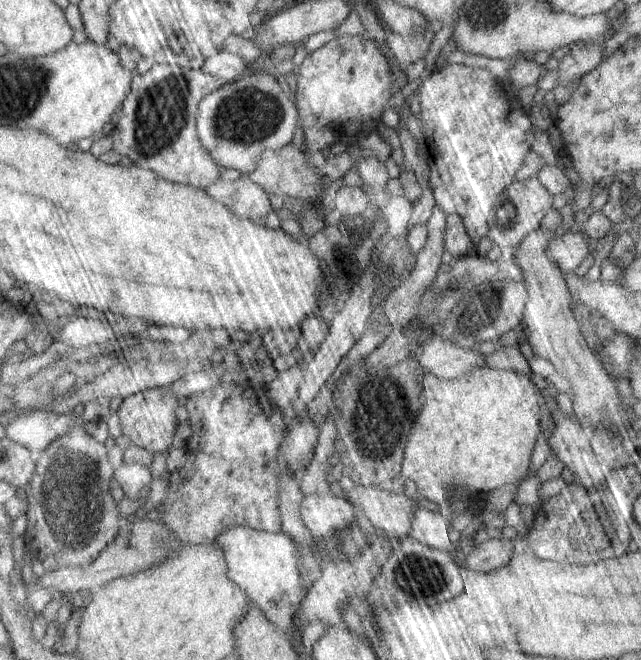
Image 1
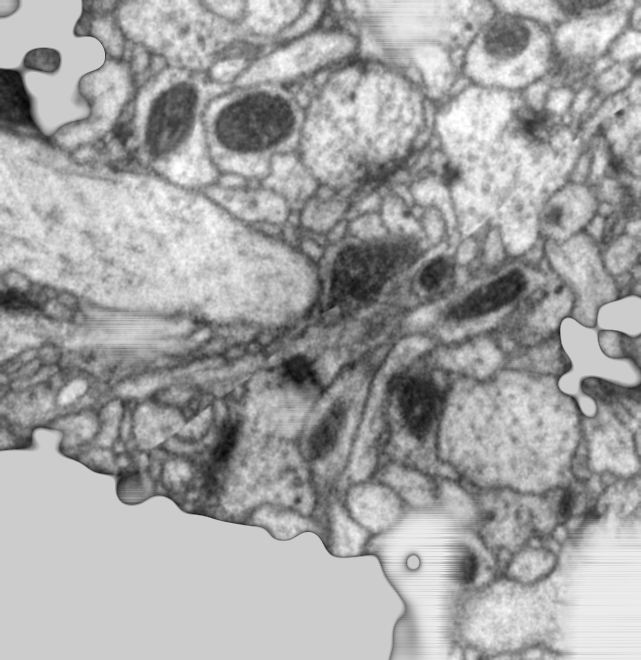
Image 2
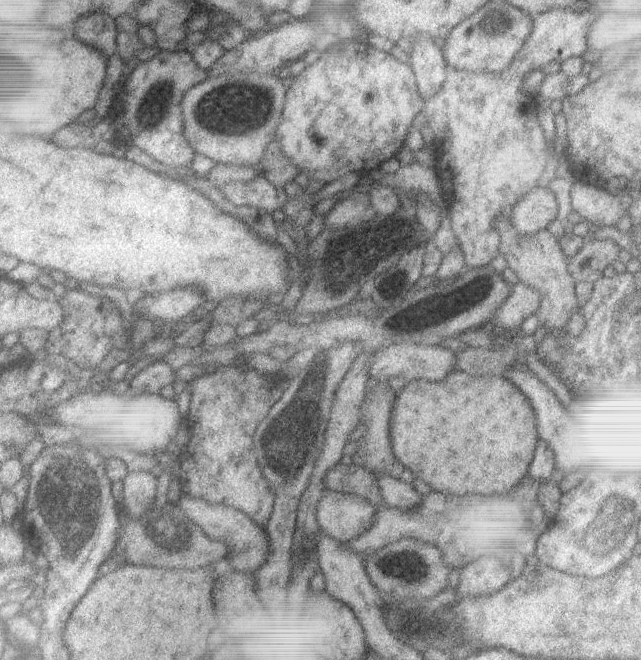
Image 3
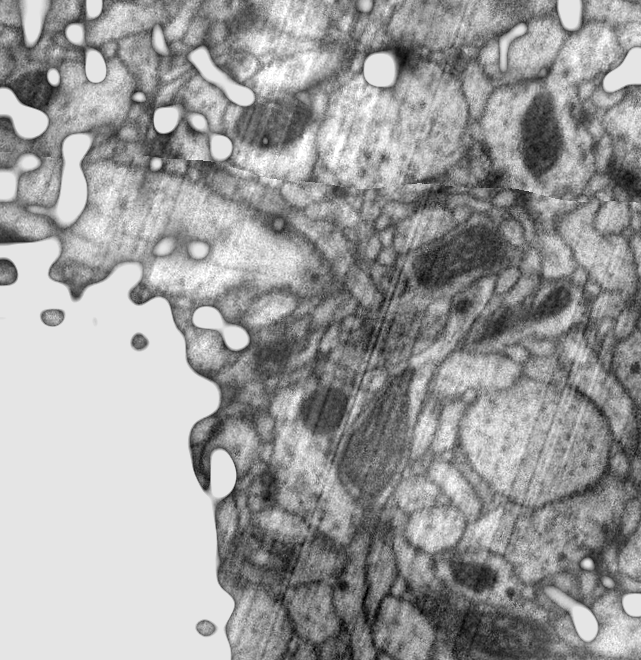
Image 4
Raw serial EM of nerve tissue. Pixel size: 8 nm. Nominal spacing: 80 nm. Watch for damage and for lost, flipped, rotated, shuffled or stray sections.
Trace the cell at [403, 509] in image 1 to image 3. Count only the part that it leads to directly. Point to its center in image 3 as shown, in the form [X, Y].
[355, 480]

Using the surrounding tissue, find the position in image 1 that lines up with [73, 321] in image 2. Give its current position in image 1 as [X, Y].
[62, 316]

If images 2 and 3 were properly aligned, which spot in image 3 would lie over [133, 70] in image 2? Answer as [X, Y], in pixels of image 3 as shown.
[119, 53]

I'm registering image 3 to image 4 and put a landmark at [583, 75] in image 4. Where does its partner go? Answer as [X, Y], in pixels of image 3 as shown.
[539, 66]

